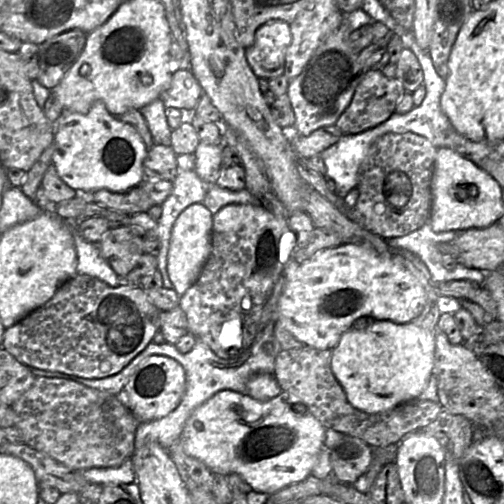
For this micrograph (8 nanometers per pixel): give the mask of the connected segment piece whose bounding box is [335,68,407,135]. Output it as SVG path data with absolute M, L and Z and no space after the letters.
M378 68L368 69L358 84L351 103L335 125L344 135L357 134L374 128L389 119L405 92L407 91L397 78L387 78Z

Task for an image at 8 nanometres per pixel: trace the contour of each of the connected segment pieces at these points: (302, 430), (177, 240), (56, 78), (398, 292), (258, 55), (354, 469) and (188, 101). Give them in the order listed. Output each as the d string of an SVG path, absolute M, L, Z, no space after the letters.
M221 390L196 408L187 420L180 436L183 449L187 455L204 463L212 473L239 474L254 491L271 495L311 475L325 447L325 426L309 412L295 412L295 403L283 391L269 401L258 401L247 394Z
M195 203L184 209L176 219L170 238L167 271L179 296L197 281L212 249L213 214L203 205Z
M69 30L39 44L37 80L51 90L57 86L83 51L88 34Z
M352 243L318 250L301 263L291 278L286 278L277 305L277 323L280 323L304 345L320 350L332 350L342 334L353 327L355 320L371 316L404 324L420 316L427 301L427 291L419 279L404 265L404 259L394 251L377 252Z
M270 20L257 29L254 43L245 49L245 53L258 78L272 79L284 74L286 51L291 40L290 25L282 20Z
M346 435L343 442L331 450L332 476L344 484L354 484L368 469L374 449L364 440Z
M186 67L173 72L170 87L161 93L159 99L165 108L194 110L202 93L199 81L190 67Z

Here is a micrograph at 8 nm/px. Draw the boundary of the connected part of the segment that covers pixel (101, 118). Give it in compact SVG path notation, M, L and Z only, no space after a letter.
M95 101L86 114L63 111L63 114L53 124L52 163L61 180L72 189L86 192L105 189L114 193L124 193L141 185L145 180L143 162L148 148L137 130L132 125L111 115L103 101Z

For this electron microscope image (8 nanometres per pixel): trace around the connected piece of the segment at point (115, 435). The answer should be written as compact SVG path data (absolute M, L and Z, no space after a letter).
M39 377L12 408L16 415L14 426L21 431L24 444L50 456L73 471L116 468L135 452L135 436L140 423L118 396L109 392L89 388L71 380Z

